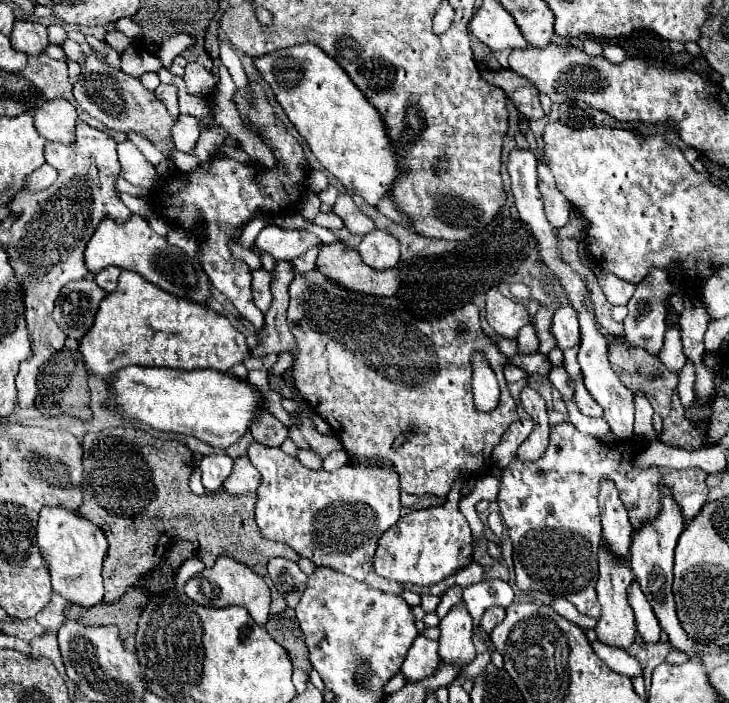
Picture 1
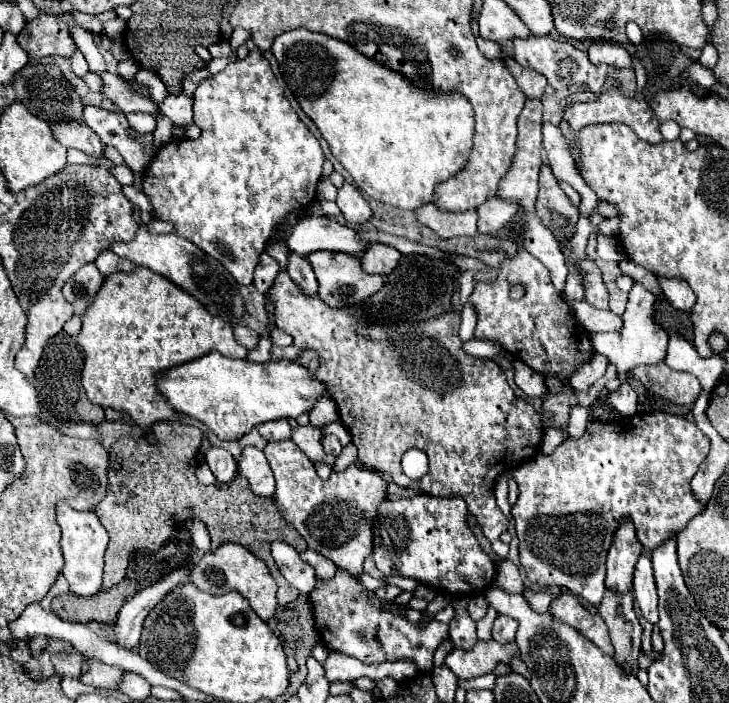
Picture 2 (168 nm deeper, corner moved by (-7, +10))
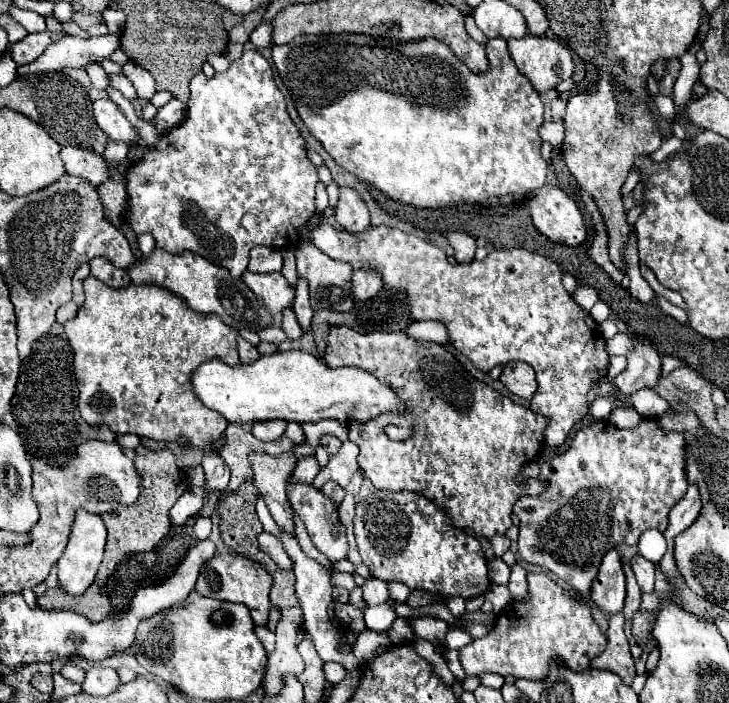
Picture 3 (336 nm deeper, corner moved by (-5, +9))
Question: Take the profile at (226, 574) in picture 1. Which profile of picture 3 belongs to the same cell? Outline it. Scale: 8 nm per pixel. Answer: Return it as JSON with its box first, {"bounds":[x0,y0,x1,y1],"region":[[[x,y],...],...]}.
{"bounds":[196,553,272,625],"region":[[[222,553],[214,555],[204,563],[200,569],[198,581],[196,581],[196,591],[204,597],[214,597],[222,601],[232,601],[232,603],[244,603],[254,619],[254,625],[266,625],[268,623],[268,613],[270,613],[270,589],[272,589],[272,575],[266,569],[260,569],[256,561],[240,555],[240,553]]]}

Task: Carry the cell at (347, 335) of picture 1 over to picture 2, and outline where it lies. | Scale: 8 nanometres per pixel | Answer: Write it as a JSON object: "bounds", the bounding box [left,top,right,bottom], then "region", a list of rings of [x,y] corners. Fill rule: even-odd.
{"bounds":[266,272,544,542],"region":[[[278,272],[266,296],[276,308],[276,328],[288,332],[298,348],[314,348],[320,354],[322,362],[314,378],[328,382],[340,420],[350,430],[352,442],[358,448],[358,460],[366,468],[390,474],[392,480],[402,488],[446,498],[464,498],[468,512],[480,524],[484,536],[490,542],[498,540],[500,534],[508,530],[508,518],[496,506],[494,484],[498,476],[520,466],[540,450],[544,430],[540,424],[540,414],[532,408],[532,404],[516,398],[496,362],[468,356],[462,350],[462,340],[458,338],[460,316],[448,312],[426,322],[414,322],[408,324],[408,332],[404,332],[402,324],[377,328],[376,322],[371,321],[376,316],[362,313],[362,303],[334,310],[328,304],[322,304],[318,296],[302,294],[288,272]],[[408,448],[420,448],[428,456],[430,468],[420,480],[408,480],[408,476],[402,472],[400,458]]]}

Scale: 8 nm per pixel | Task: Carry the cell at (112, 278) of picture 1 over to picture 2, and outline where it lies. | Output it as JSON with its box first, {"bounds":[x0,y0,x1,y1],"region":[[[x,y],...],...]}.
{"bounds":[94,250,134,276],"region":[[[104,250],[104,252],[96,258],[94,264],[96,264],[98,270],[102,272],[102,276],[108,276],[108,274],[114,274],[114,272],[132,272],[132,270],[134,270],[134,266],[132,266],[128,260],[122,260],[120,256],[116,256],[116,254],[110,252],[110,250]]]}

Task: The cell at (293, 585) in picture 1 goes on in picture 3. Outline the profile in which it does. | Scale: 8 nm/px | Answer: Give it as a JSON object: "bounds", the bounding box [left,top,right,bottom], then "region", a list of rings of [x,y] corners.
{"bounds":[258,531,292,571],"region":[[[262,531],[260,537],[258,537],[258,545],[260,545],[260,549],[262,549],[264,553],[268,553],[268,555],[272,557],[272,561],[274,561],[280,569],[292,571],[292,561],[290,561],[290,557],[284,553],[282,543],[280,543],[274,535]]]}

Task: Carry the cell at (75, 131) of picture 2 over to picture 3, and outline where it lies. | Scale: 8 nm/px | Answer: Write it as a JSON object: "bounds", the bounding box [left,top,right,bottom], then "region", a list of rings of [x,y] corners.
{"bounds":[60,145,110,185],"region":[[[68,145],[68,147],[62,147],[60,157],[64,161],[68,175],[82,177],[82,179],[90,181],[92,185],[100,185],[110,177],[110,169],[108,169],[104,157],[98,153],[90,153],[88,149]]]}

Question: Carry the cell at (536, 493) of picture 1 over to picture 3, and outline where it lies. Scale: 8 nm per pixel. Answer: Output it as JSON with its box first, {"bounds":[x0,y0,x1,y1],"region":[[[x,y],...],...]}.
{"bounds":[514,419,688,597],"region":[[[644,419],[636,429],[618,429],[608,421],[596,421],[582,427],[564,453],[542,463],[538,479],[544,485],[544,493],[536,497],[524,495],[514,505],[514,515],[520,519],[518,553],[528,563],[564,579],[582,597],[588,597],[600,561],[612,547],[620,543],[638,545],[646,529],[664,533],[668,527],[670,509],[688,489],[686,439],[682,433],[660,429],[656,419]]]}

